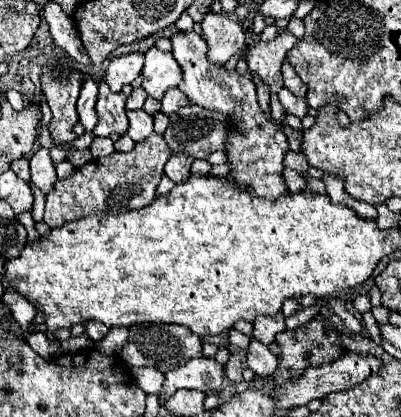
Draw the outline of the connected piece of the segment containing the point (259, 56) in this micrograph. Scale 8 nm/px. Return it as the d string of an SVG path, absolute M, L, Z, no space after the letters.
M282 30L274 40L270 42L260 40L248 50L246 54L248 70L254 72L270 88L270 94L276 94L282 90L280 66L286 60L288 50L294 48L296 42L298 40L288 30Z

